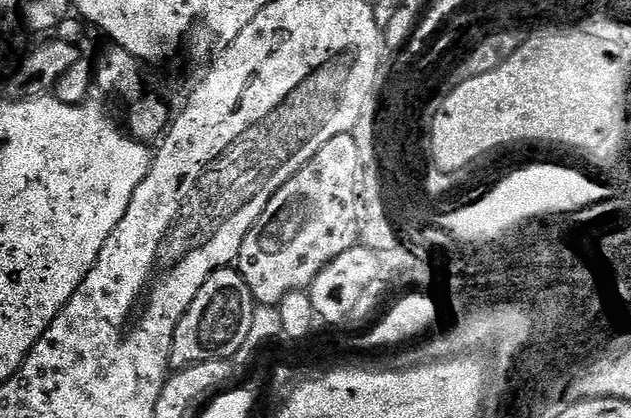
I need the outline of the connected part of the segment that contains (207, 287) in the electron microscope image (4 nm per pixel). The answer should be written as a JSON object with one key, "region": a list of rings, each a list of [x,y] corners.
{"region":[[[237,269],[216,270],[196,292],[192,304],[176,324],[170,349],[171,367],[191,366],[204,360],[233,359],[240,344],[248,336],[256,303],[250,297],[248,284],[239,276]]]}

